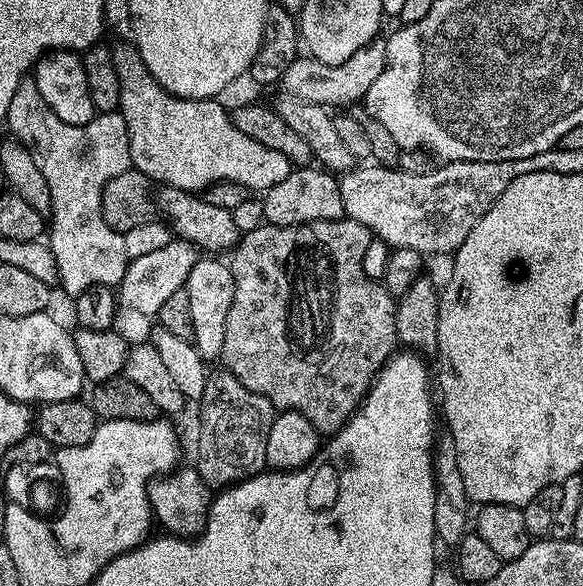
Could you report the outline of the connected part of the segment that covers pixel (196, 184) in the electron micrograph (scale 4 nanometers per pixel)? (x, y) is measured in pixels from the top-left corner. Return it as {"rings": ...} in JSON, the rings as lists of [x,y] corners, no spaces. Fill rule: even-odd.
{"rings":[[[130,41],[123,42],[112,49],[113,65],[117,67],[117,80],[121,80],[121,100],[118,113],[125,120],[125,128],[129,132],[129,152],[131,164],[145,176],[149,176],[161,186],[172,186],[192,192],[202,192],[218,182],[236,182],[245,184],[253,192],[272,190],[293,169],[292,162],[281,152],[273,152],[273,148],[265,148],[265,144],[257,144],[245,132],[240,132],[229,113],[215,98],[179,98],[170,94],[145,68],[145,60],[137,52]]]}

